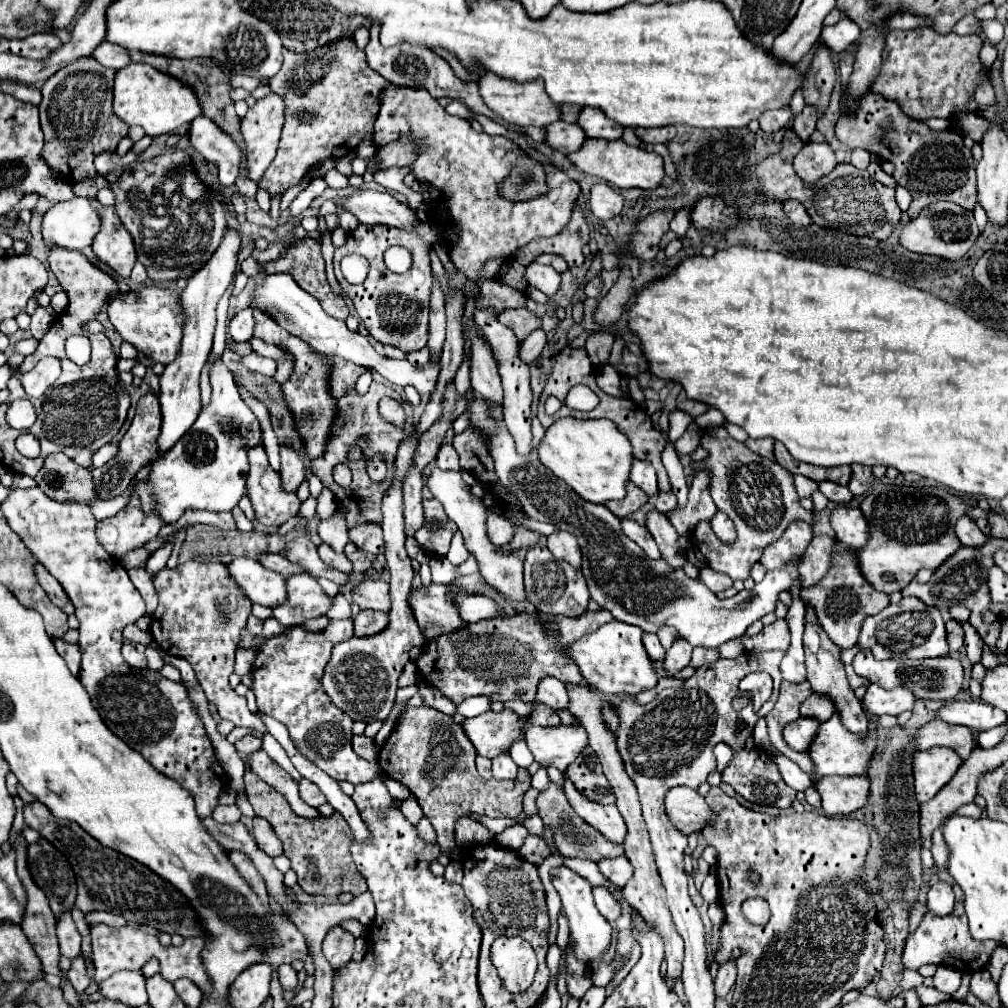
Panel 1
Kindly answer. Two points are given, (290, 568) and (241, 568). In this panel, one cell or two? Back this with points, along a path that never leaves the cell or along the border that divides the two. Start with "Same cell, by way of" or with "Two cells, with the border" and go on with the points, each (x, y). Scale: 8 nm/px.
Two cells, with the border (255, 558), (266, 569), (271, 569), (285, 578)

